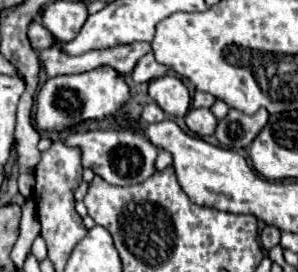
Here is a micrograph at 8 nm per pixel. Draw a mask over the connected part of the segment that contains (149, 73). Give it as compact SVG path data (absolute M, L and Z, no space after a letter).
M149 52L149 54L145 54L139 62L137 62L137 66L135 66L135 70L133 70L133 80L137 82L137 84L145 84L145 82L151 82L151 80L155 80L155 78L161 78L161 76L165 76L167 74L167 68L163 66L163 64L157 64L157 60L153 58L153 54Z

